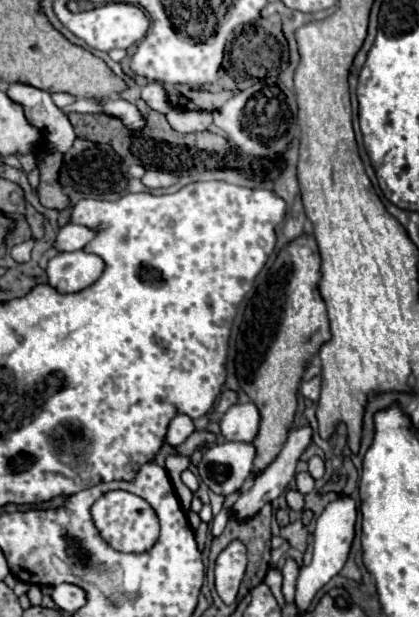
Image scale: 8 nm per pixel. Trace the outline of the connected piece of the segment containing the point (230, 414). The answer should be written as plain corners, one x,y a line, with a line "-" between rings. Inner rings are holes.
238,403
230,407
222,421
220,431
228,441
246,441
252,443
260,429
260,413
254,403

